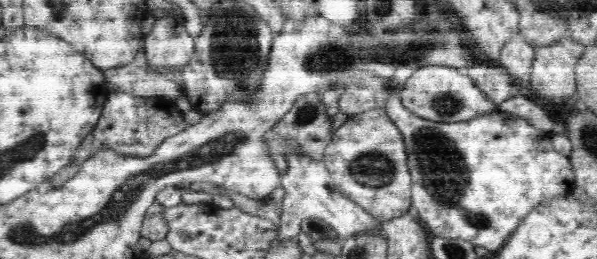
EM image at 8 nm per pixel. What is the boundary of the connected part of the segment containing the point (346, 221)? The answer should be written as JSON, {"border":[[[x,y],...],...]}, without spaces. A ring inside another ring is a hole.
{"border":[[[291,158],[289,161],[290,169],[287,175],[284,175],[284,179],[280,180],[282,186],[286,188],[280,227],[282,238],[298,235],[301,232],[302,223],[309,218],[322,219],[334,230],[335,237],[342,242],[362,235],[383,235],[383,223],[337,190],[331,173],[322,160]]]}

